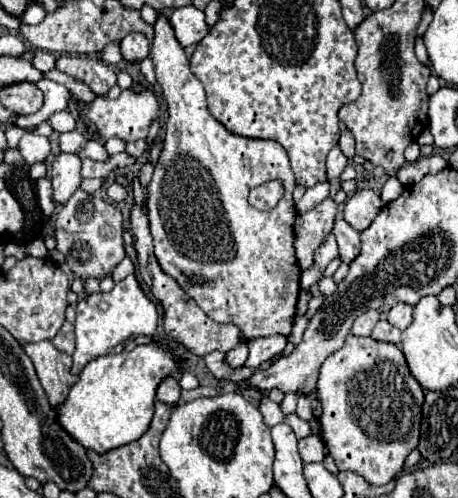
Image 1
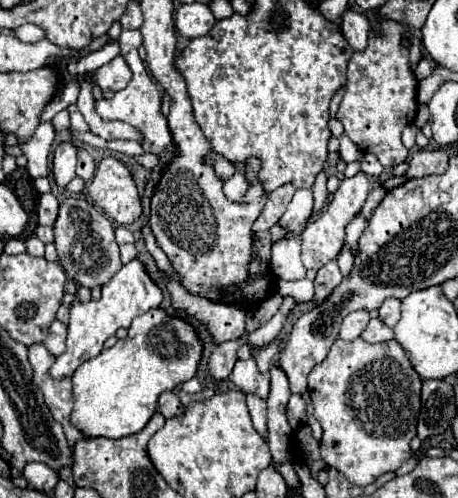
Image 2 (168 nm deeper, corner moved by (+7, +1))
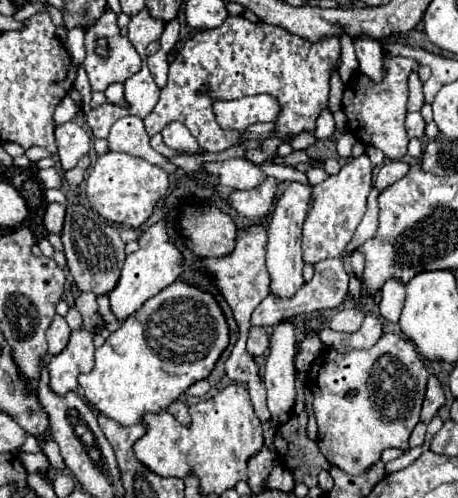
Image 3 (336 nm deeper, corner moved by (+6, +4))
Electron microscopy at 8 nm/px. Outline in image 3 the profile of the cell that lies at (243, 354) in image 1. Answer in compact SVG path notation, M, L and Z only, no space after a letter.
M252 326L250 328L250 334L248 334L248 346L246 350L252 354L252 356L262 356L268 348L268 334L262 326Z

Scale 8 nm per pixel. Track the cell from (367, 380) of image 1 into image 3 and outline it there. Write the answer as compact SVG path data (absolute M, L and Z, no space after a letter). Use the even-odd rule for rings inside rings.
M382 334L380 340L368 348L368 350L352 350L352 352L346 352L346 354L340 354L336 350L324 350L316 360L314 364L310 366L308 370L308 378L306 378L306 384L308 388L312 390L314 394L314 416L316 416L316 422L318 422L318 446L320 446L320 452L326 456L326 460L332 464L332 466L338 466L340 470L348 472L348 474L362 474L366 472L374 462L380 460L380 454L382 450L386 448L402 448L402 450L408 450L408 438L410 438L410 432L414 430L414 426L420 422L420 408L422 408L422 400L424 400L424 392L426 392L426 382L428 382L428 370L424 366L424 360L422 356L416 352L416 346L406 340L404 336L398 336L398 334ZM350 388L356 388L358 394L354 398L346 398L346 392Z

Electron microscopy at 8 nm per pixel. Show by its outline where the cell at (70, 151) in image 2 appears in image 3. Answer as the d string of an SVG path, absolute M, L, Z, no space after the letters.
M66 122L56 128L56 144L58 144L58 156L64 170L70 170L76 166L76 162L88 154L92 142L90 134L76 122Z

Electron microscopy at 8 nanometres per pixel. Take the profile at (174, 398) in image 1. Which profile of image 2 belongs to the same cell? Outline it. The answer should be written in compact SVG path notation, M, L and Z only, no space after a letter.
M165 391L165 393L161 393L161 397L159 397L159 411L161 411L167 419L169 419L169 417L175 417L175 415L181 415L181 403L179 403L175 391Z

